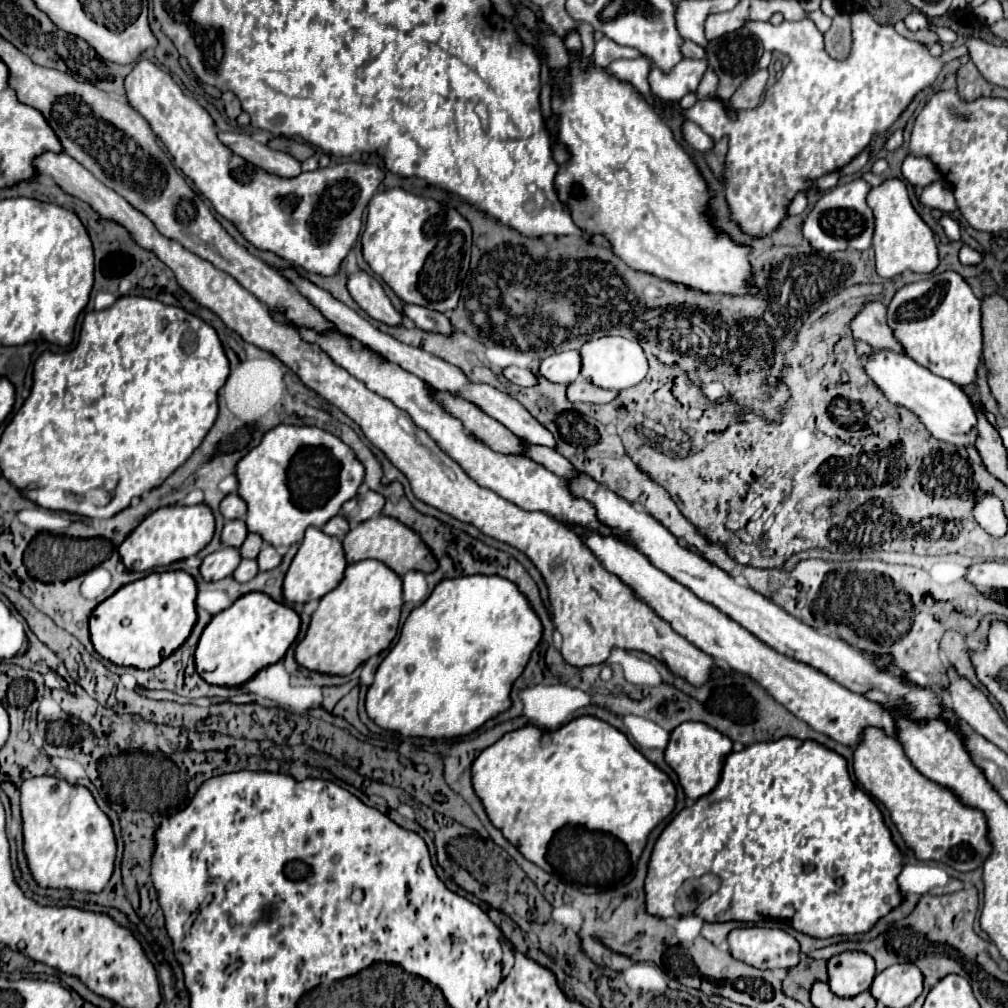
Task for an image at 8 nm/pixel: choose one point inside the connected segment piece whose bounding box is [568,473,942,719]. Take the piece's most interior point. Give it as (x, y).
(771, 624)

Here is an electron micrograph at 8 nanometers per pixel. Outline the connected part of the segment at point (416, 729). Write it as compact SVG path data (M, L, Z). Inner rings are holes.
M470 575L470 577L444 579L434 587L430 597L408 615L406 623L402 625L398 643L390 649L390 653L380 663L380 667L376 671L376 679L374 679L374 683L370 685L370 689L366 693L366 713L382 729L396 731L396 733L400 733L404 737L426 737L426 739L456 739L456 737L464 737L464 735L476 731L488 719L496 717L498 713L502 713L502 711L506 711L510 707L510 687L518 679L518 675L522 673L522 669L528 663L530 653L538 645L540 637L542 637L540 619L534 613L534 609L530 607L528 599L518 591L518 587L512 581L508 581L504 577L498 577L498 575L492 575L492 577L488 577L488 575Z

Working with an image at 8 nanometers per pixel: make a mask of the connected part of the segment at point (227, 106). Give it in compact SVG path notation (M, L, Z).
M232 91L222 93L222 103L224 103L224 111L226 111L228 117L236 119L236 117L242 113L242 109L240 109L240 101L238 101L238 97L236 97Z

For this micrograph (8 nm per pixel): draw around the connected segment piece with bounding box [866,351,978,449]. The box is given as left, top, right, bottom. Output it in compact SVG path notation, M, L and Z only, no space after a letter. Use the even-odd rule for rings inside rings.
M878 351L872 359L868 359L866 373L884 391L890 403L904 405L914 411L934 437L964 449L976 445L976 407L968 393L956 383L934 375L926 367L920 367L914 359L908 359L908 355L898 355L892 351Z

